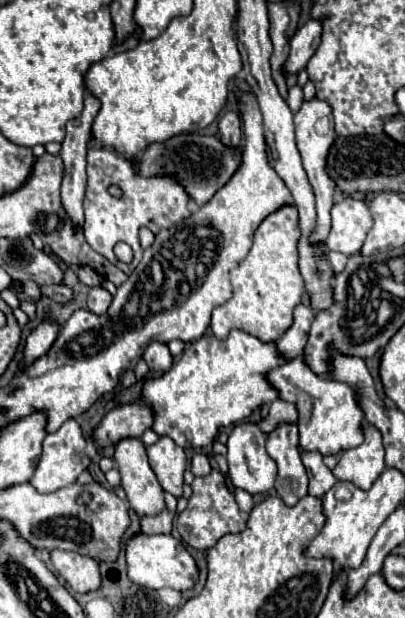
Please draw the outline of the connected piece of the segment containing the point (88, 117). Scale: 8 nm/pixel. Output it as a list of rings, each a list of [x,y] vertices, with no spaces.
[[[87,93],[83,113],[77,119],[67,123],[67,137],[65,137],[63,149],[61,149],[61,159],[65,165],[65,175],[63,175],[63,183],[61,183],[61,205],[77,229],[83,229],[83,197],[85,197],[85,181],[87,181],[85,155],[87,155],[89,141],[91,141],[91,123],[95,119],[99,107],[101,107],[101,103],[91,93]]]

